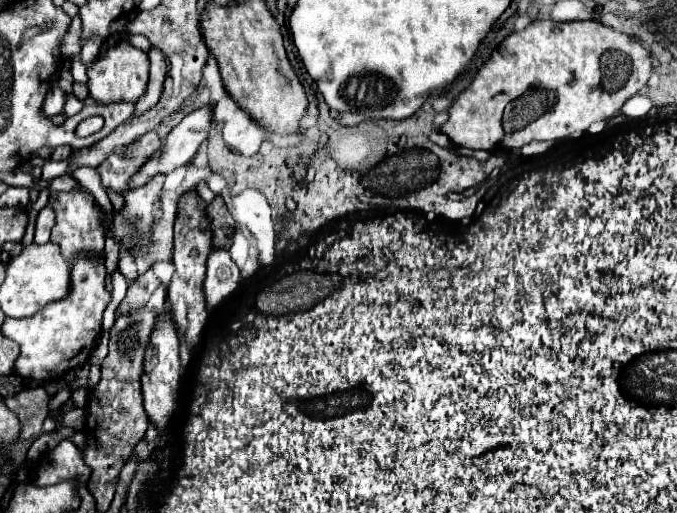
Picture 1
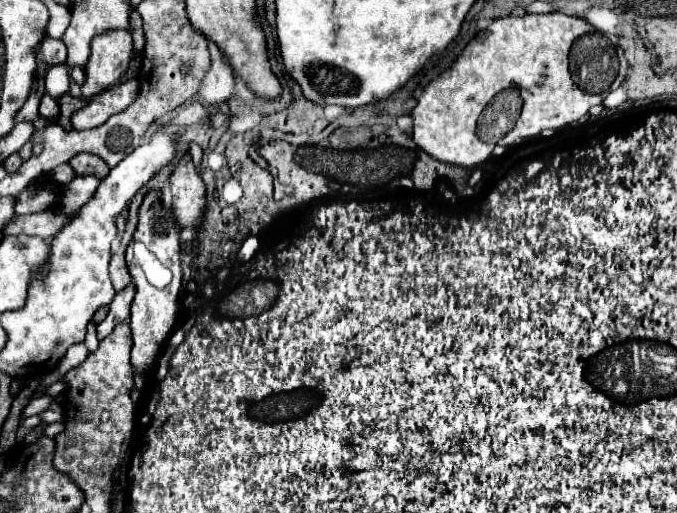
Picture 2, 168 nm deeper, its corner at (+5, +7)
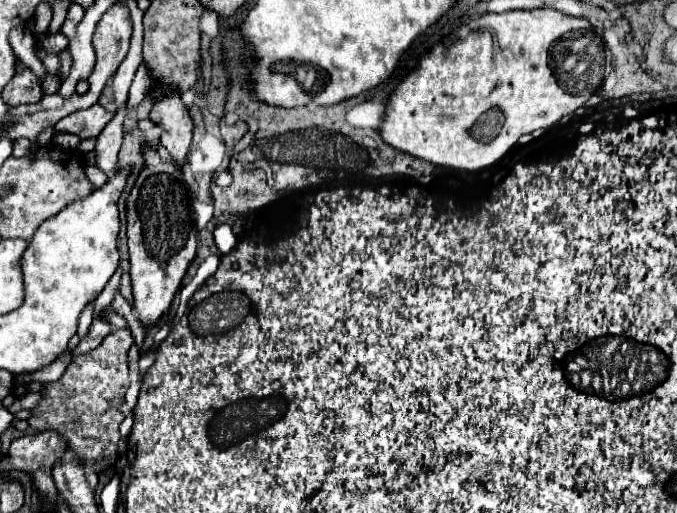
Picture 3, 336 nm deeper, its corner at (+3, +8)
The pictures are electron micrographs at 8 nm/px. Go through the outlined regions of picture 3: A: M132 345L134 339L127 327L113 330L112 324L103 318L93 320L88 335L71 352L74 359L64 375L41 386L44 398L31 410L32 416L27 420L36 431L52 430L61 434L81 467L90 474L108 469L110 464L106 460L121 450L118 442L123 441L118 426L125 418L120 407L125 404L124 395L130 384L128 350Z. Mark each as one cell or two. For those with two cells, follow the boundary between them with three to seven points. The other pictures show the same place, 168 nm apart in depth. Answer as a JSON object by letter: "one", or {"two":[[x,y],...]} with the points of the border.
{"A":{"two":[[113,331],[93,349],[73,357]]}}

